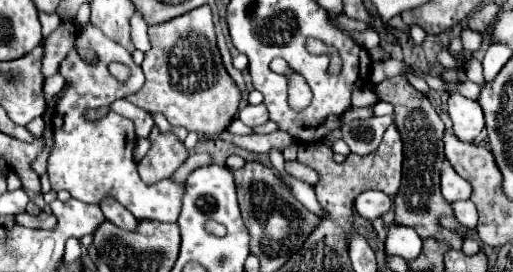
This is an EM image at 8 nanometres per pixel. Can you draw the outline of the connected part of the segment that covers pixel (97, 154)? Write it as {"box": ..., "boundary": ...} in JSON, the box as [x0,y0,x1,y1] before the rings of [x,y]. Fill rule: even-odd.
{"box":[48,23,184,223],"boundary":[[[88,23],[82,31],[76,33],[76,45],[60,63],[58,73],[64,77],[66,89],[52,117],[54,141],[56,141],[48,157],[48,177],[50,177],[52,189],[54,191],[66,189],[74,199],[84,203],[94,203],[94,205],[100,205],[104,199],[112,197],[114,201],[124,205],[136,219],[154,219],[154,221],[174,223],[180,215],[184,183],[174,183],[172,179],[164,179],[162,183],[146,185],[144,181],[140,181],[136,163],[130,151],[136,145],[132,121],[128,121],[126,117],[120,117],[118,113],[108,113],[104,119],[96,123],[90,123],[90,121],[86,123],[84,119],[86,109],[108,107],[116,99],[124,99],[136,93],[136,85],[144,85],[144,73],[140,65],[132,61],[132,55],[124,47],[120,47],[118,43],[114,43],[102,31],[98,31],[94,25]],[[76,49],[94,49],[98,55],[98,63],[96,65],[84,63]],[[112,61],[120,61],[130,67],[132,77],[126,83],[116,81],[108,71],[108,63]]]}

